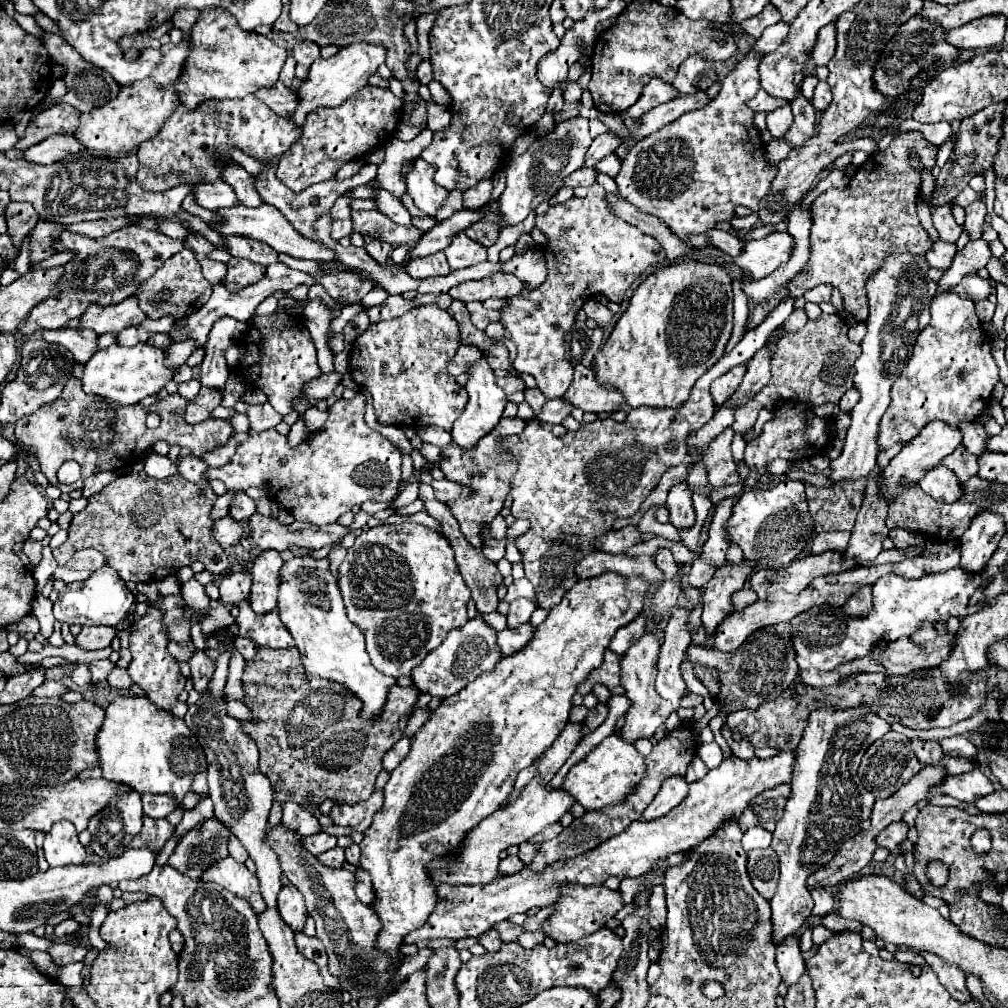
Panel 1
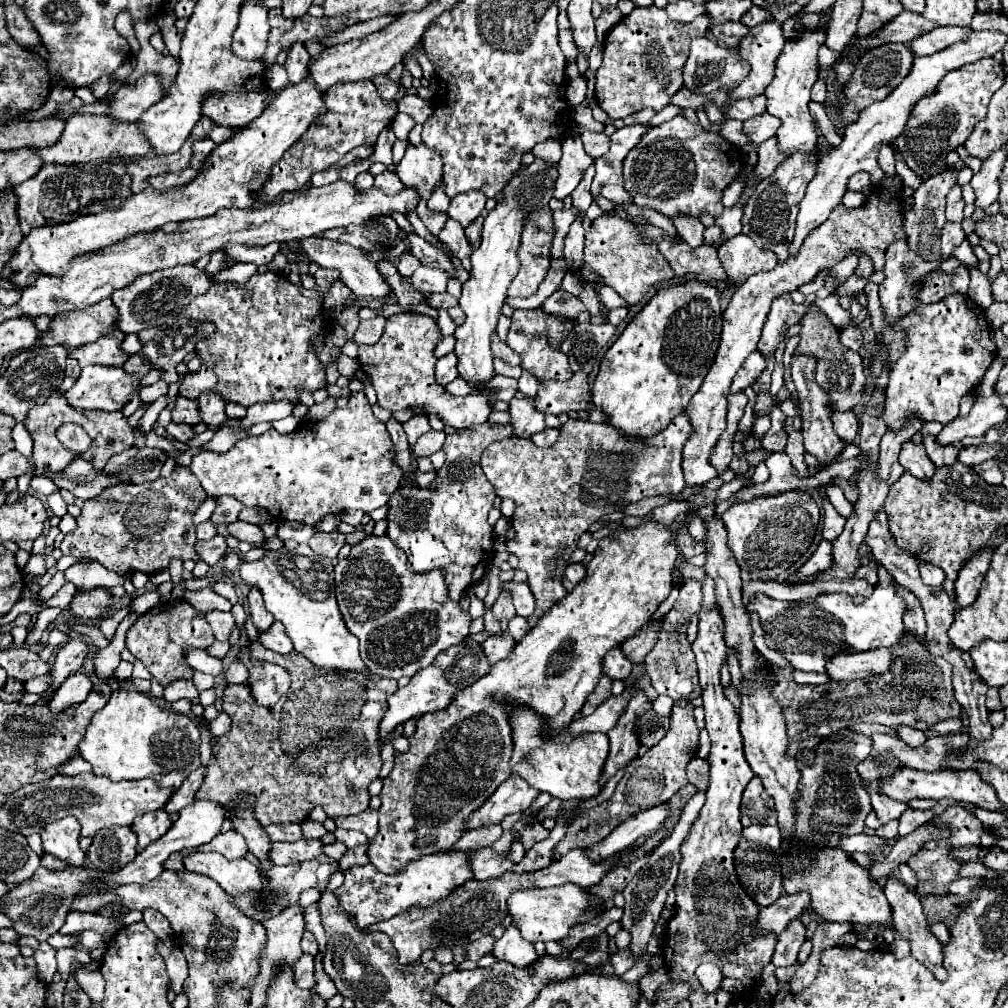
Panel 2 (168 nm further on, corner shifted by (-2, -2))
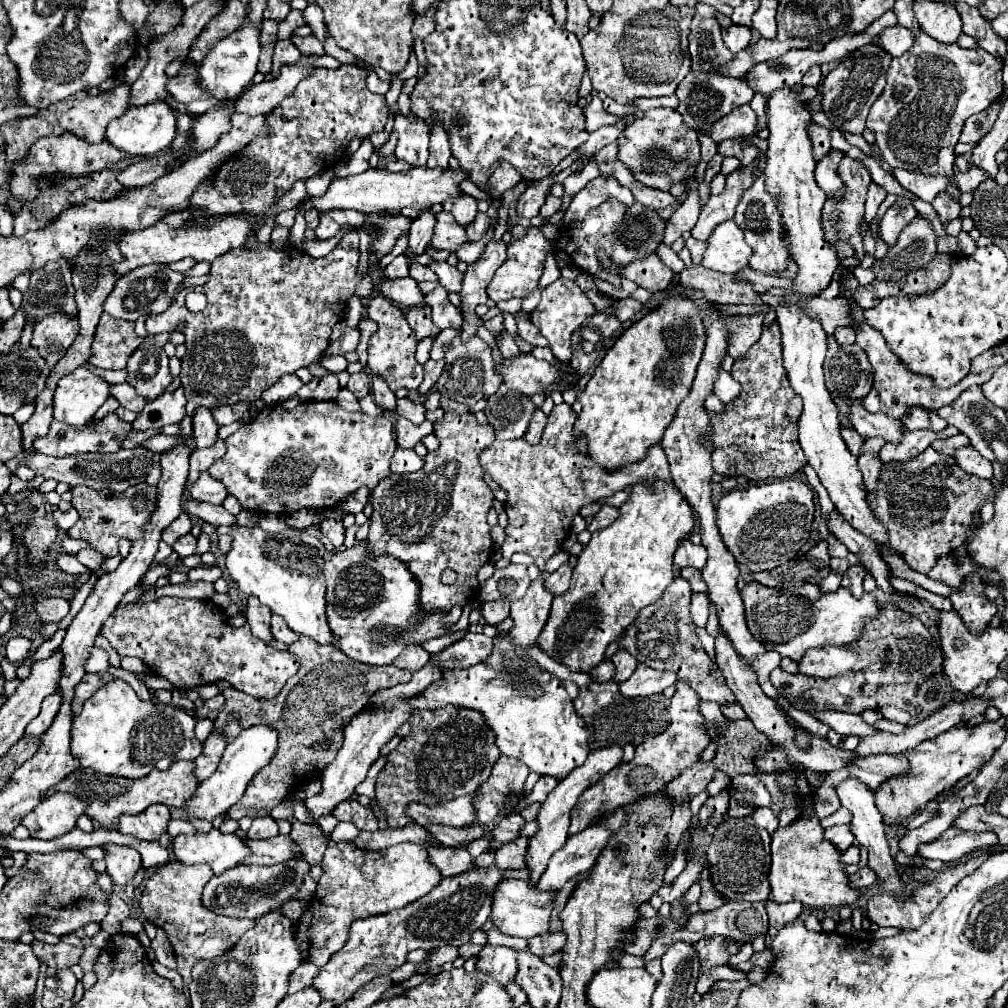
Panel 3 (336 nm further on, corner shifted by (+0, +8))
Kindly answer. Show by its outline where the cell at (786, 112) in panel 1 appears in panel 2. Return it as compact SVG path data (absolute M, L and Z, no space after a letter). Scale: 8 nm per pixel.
M759 114L743 122L743 134L755 144L761 144L771 136L775 136L777 128L779 128L779 118L773 118L771 114Z

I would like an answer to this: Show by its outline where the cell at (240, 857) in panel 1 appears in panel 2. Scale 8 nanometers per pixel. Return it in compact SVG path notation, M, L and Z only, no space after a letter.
M221 832L213 838L213 842L205 844L203 848L199 850L205 850L205 852L219 852L223 854L227 860L237 860L237 858L243 858L247 854L247 844L245 844L245 838L239 834L239 832Z

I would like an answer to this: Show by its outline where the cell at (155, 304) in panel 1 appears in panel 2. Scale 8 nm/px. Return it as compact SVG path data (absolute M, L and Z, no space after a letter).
M191 264L143 274L131 286L125 286L123 290L115 290L115 294L111 294L113 304L117 308L115 324L125 334L131 334L131 332L137 334L145 328L157 328L163 324L163 316L177 314L195 296L205 294L209 288L211 288L211 282L209 282L207 274L203 270L191 266Z

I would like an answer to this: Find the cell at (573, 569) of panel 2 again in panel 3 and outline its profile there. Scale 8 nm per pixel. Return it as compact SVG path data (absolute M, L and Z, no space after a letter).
M563 564L559 570L555 570L555 572L545 580L547 588L549 588L551 592L555 592L555 594L567 592L569 580L571 580L571 572L573 572L573 568L571 568L569 564Z

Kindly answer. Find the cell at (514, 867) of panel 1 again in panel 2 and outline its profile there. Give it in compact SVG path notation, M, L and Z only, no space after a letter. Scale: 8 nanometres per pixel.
M483 848L475 858L471 858L471 870L475 870L475 880L489 880L497 878L513 868L509 858L499 858L493 848Z

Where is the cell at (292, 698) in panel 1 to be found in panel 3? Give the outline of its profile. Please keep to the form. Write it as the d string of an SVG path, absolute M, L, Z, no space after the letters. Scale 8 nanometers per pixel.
M305 636L293 642L287 650L299 658L301 668L287 680L277 698L259 700L235 690L233 686L221 692L225 696L225 704L213 720L213 732L225 734L223 738L227 744L243 730L257 724L265 724L279 734L279 748L271 762L253 776L245 796L229 808L227 814L233 820L241 820L243 816L267 816L287 796L299 792L307 782L311 782L313 776L323 774L341 750L345 726L367 704L367 698L381 688L409 682L413 676L409 670L401 670L397 666L371 666L351 660L339 648L321 646Z

